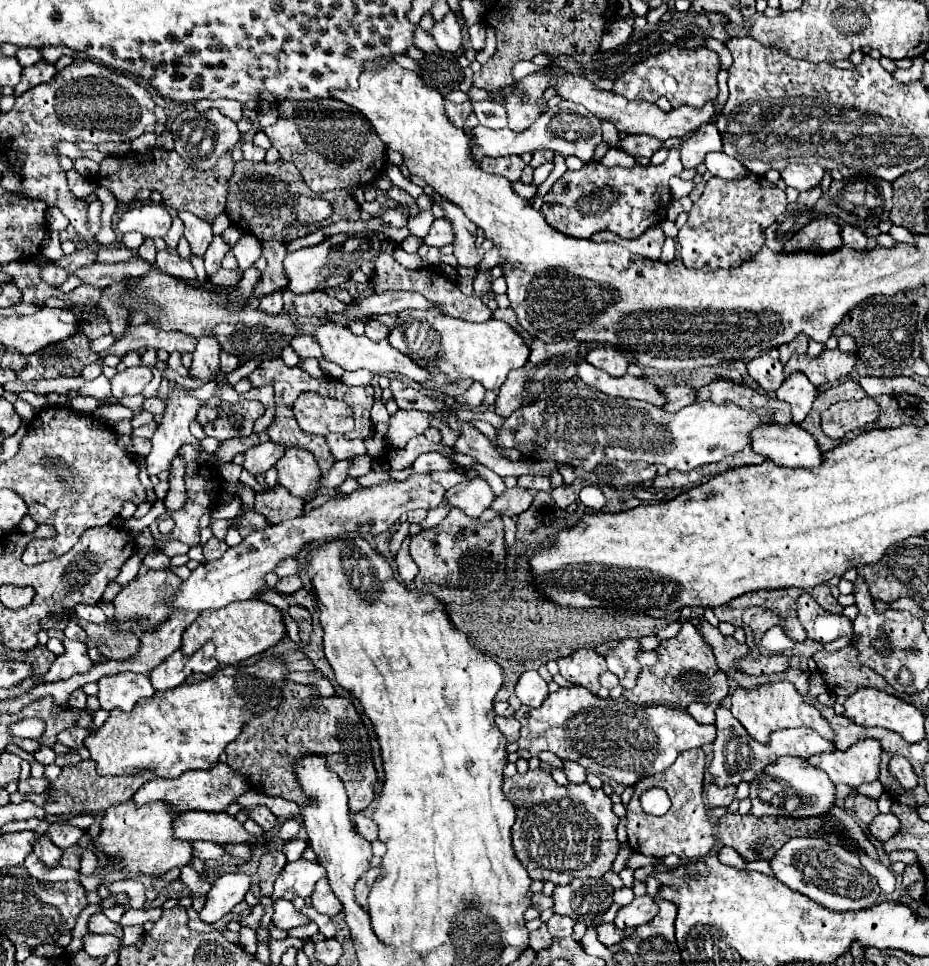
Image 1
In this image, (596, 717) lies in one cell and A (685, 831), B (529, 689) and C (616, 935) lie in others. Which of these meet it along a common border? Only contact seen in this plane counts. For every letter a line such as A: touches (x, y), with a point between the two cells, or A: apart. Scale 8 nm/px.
A: touches (667, 767)
B: touches (536, 707)
C: apart

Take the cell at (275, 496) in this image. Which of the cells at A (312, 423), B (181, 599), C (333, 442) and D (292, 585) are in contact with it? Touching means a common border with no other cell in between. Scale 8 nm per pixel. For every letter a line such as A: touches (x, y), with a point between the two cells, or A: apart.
A: apart
B: touches (287, 519)
C: apart
D: apart

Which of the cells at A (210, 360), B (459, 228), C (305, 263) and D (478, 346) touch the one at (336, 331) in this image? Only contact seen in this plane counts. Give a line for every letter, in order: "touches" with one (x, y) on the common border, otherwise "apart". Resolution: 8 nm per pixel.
A: apart
B: apart
C: apart
D: touches (409, 357)

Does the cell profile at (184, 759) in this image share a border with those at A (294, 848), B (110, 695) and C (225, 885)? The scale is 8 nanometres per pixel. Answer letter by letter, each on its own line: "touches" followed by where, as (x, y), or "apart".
A: apart
B: touches (134, 705)
C: apart

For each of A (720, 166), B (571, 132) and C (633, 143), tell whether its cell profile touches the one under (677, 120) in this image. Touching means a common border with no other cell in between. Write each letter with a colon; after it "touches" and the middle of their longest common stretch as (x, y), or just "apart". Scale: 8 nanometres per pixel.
A: apart
B: touches (583, 107)
C: touches (647, 135)

